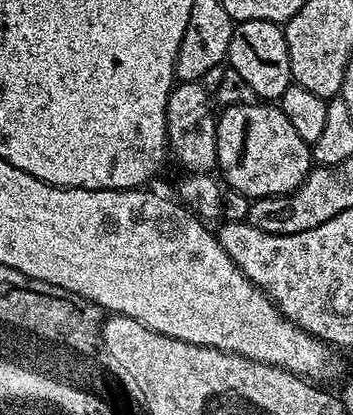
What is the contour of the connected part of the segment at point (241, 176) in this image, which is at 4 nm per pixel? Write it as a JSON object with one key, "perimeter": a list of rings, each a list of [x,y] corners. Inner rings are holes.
{"perimeter":[[[251,102],[227,104],[221,111],[216,116],[216,168],[219,173],[222,171],[221,179],[233,191],[256,201],[295,192],[306,181],[312,167],[311,145],[306,144],[300,134],[296,134],[292,122],[284,118],[281,107],[266,102]]]}

